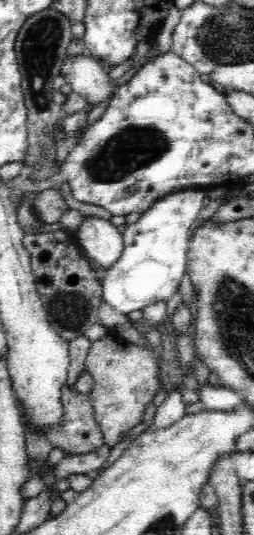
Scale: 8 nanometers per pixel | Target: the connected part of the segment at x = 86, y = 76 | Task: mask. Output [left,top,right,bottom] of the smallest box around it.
[62,54,119,107]

